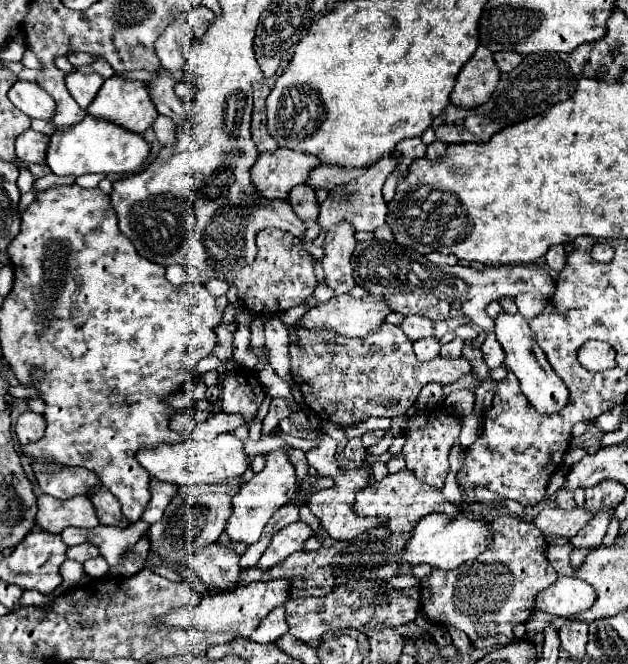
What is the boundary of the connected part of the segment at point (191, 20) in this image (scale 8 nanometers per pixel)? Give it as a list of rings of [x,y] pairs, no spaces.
[[[199,6],[195,10],[189,12],[187,16],[187,26],[193,26],[193,36],[201,38],[203,32],[207,32],[207,26],[215,20],[215,14],[211,10],[207,10],[205,6]]]

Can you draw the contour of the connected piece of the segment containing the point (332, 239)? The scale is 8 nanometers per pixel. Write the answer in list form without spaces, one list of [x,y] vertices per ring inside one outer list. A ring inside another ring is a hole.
[[[339,222],[325,236],[325,282],[335,290],[335,294],[345,294],[355,286],[353,270],[351,270],[351,254],[355,250],[355,230],[347,226],[347,222]]]

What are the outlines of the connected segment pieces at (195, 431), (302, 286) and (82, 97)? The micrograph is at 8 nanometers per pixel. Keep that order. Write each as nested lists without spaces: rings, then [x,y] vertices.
[[[217,410],[217,414],[211,414],[205,422],[193,424],[191,438],[193,440],[211,440],[223,432],[233,432],[239,426],[249,426],[249,422],[243,420],[243,416],[239,416],[239,414],[235,416],[235,414]]]
[[[265,228],[257,234],[257,258],[253,264],[233,280],[239,290],[239,298],[245,302],[245,308],[251,310],[255,316],[265,314],[281,314],[293,306],[299,306],[303,298],[311,296],[317,278],[313,272],[313,258],[303,244],[293,234],[287,234],[277,228]]]
[[[75,70],[75,72],[67,74],[65,82],[67,82],[67,88],[69,88],[71,96],[75,98],[75,102],[81,108],[87,108],[93,102],[95,94],[99,92],[99,88],[103,86],[105,80],[99,74],[83,74],[83,72]]]

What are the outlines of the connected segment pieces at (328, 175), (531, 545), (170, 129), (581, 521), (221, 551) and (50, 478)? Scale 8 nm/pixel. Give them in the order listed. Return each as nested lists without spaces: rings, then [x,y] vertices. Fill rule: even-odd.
[[[323,164],[317,170],[313,170],[313,174],[309,176],[309,184],[313,190],[317,188],[333,188],[339,182],[349,182],[351,178],[357,178],[363,170],[359,168],[345,168],[339,164]]]
[[[503,514],[493,522],[493,544],[479,556],[479,562],[467,562],[459,566],[459,570],[447,570],[447,572],[431,572],[421,582],[421,610],[423,614],[441,626],[453,626],[463,630],[469,640],[473,640],[475,648],[497,648],[509,644],[513,636],[513,626],[523,624],[535,608],[535,594],[539,590],[545,590],[557,580],[557,572],[549,566],[547,556],[547,542],[535,526],[529,522]]]
[[[159,116],[153,124],[155,136],[163,146],[175,146],[177,144],[177,132],[175,132],[175,122],[171,122],[171,118],[167,116]]]
[[[553,506],[553,508],[541,510],[539,516],[533,520],[533,524],[545,534],[547,540],[553,540],[557,536],[573,538],[583,526],[587,526],[587,522],[591,522],[591,518],[595,514],[597,512],[591,512],[587,508],[561,510],[561,508]]]
[[[219,542],[197,550],[197,554],[189,558],[189,568],[193,568],[203,584],[219,592],[233,590],[241,574],[239,556]]]
[[[37,462],[33,466],[41,490],[53,498],[67,500],[73,496],[91,496],[99,486],[99,476],[85,468],[55,468],[51,464]]]

